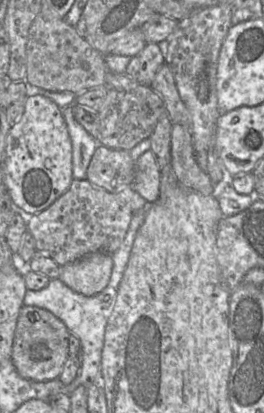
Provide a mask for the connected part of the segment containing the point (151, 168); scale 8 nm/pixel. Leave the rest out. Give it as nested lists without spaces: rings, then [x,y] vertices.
[[[144,152],[135,161],[135,175],[131,187],[148,203],[155,203],[160,198],[160,173],[154,153]]]

